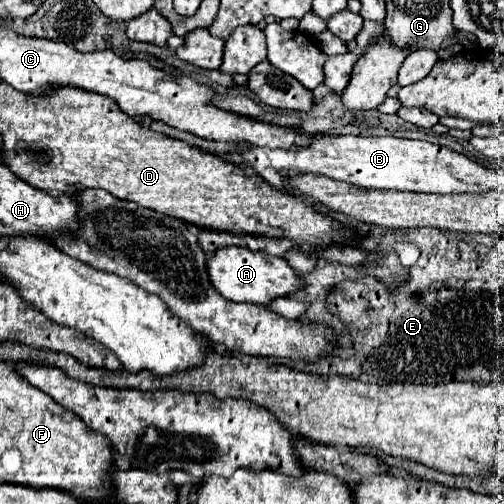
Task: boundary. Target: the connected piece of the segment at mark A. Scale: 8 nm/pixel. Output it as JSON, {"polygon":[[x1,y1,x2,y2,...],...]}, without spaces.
{"polygon":[[240,246,218,248,214,256,206,260,206,270,208,270,210,284,216,288,216,292,232,302,268,304,270,300,292,294,302,286,302,280,298,280,296,272,288,266,284,258,270,256,264,252,252,252]]}

